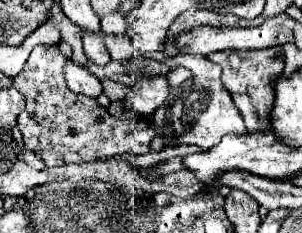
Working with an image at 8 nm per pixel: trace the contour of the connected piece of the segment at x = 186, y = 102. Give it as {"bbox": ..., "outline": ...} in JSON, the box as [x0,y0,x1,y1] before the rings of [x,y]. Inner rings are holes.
{"bbox":[151,56,247,150],"outline":[[[177,56],[177,58],[189,62],[189,70],[193,70],[193,76],[187,82],[183,82],[183,86],[171,90],[171,94],[167,96],[167,104],[161,104],[151,116],[151,128],[155,130],[151,148],[163,150],[167,146],[177,146],[177,144],[163,144],[165,126],[171,128],[171,140],[179,144],[197,144],[203,150],[215,146],[223,138],[223,134],[247,132],[241,112],[233,106],[227,90],[223,90],[219,66],[215,64],[211,66],[207,60],[195,60],[193,56]]]}

